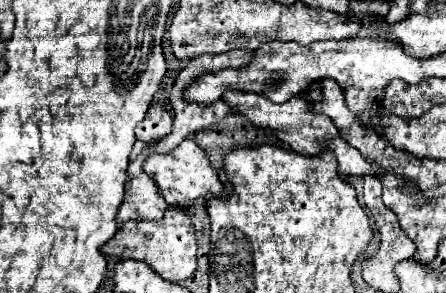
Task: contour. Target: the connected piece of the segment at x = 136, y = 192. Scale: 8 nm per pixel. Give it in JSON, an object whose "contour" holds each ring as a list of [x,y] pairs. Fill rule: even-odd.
{"contour":[[[150,150],[138,154],[128,166],[126,196],[116,214],[116,224],[122,226],[128,220],[160,220],[168,208],[166,200],[156,192],[156,184],[142,170],[142,162]]]}

